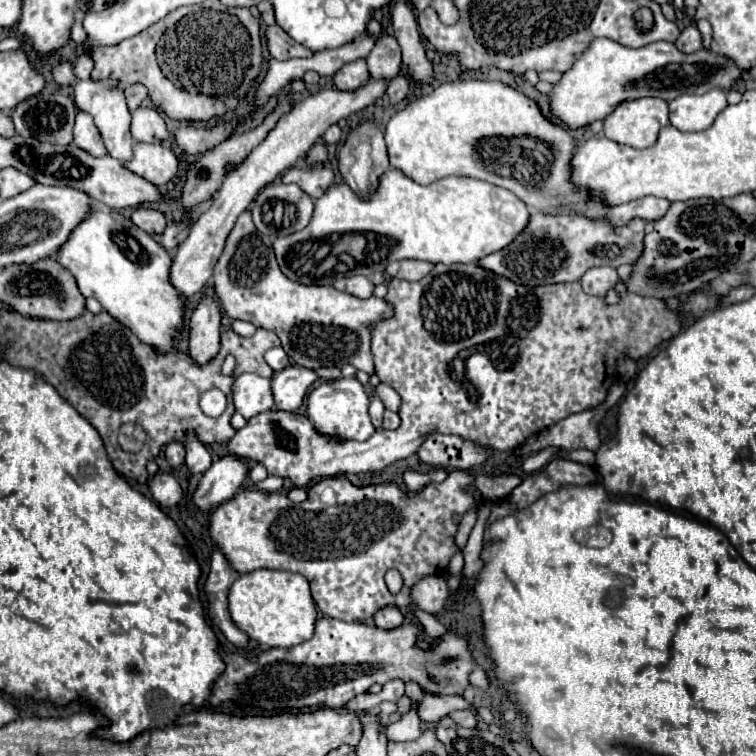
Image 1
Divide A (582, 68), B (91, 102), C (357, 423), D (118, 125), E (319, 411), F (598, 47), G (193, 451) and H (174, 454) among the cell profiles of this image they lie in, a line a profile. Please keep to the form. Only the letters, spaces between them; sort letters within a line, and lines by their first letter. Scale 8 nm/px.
A F
B D
C E
G
H

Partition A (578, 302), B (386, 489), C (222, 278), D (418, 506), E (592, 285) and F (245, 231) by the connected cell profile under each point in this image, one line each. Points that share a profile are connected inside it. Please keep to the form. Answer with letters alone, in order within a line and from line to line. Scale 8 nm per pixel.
A
B D
C F
E

